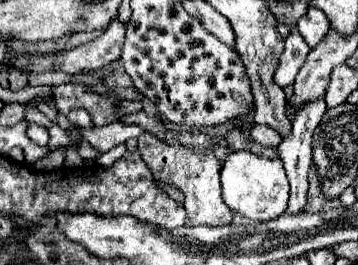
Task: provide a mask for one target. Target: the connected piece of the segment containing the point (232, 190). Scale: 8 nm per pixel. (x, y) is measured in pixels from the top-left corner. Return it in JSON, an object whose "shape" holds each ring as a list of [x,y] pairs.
{"shape":[[[250,151],[230,153],[222,167],[222,199],[234,211],[254,221],[280,217],[288,207],[288,179],[280,159],[268,159]]]}

